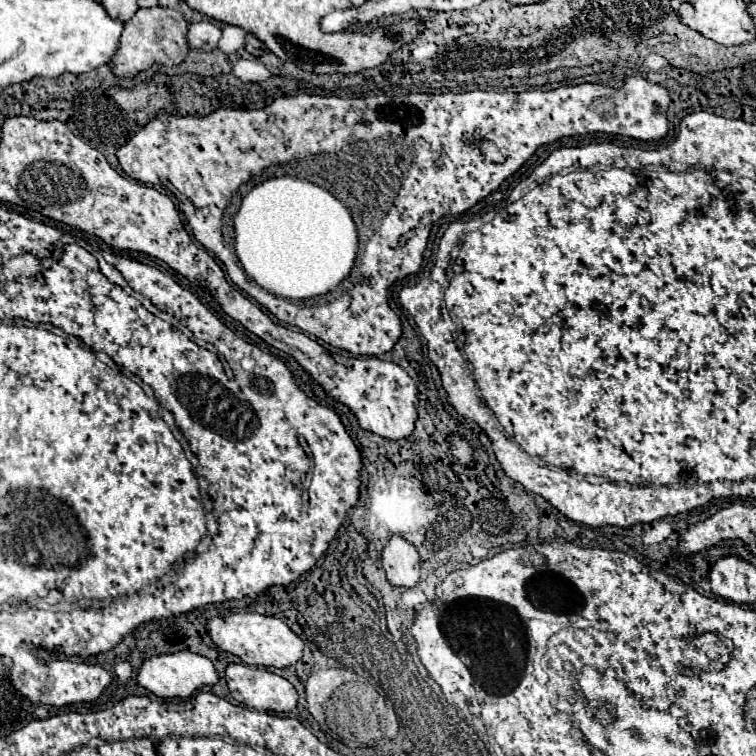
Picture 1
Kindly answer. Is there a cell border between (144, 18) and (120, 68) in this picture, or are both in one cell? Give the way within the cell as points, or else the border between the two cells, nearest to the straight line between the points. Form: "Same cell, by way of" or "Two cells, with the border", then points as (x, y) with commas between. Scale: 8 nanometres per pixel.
Same cell, by way of (124, 68)

